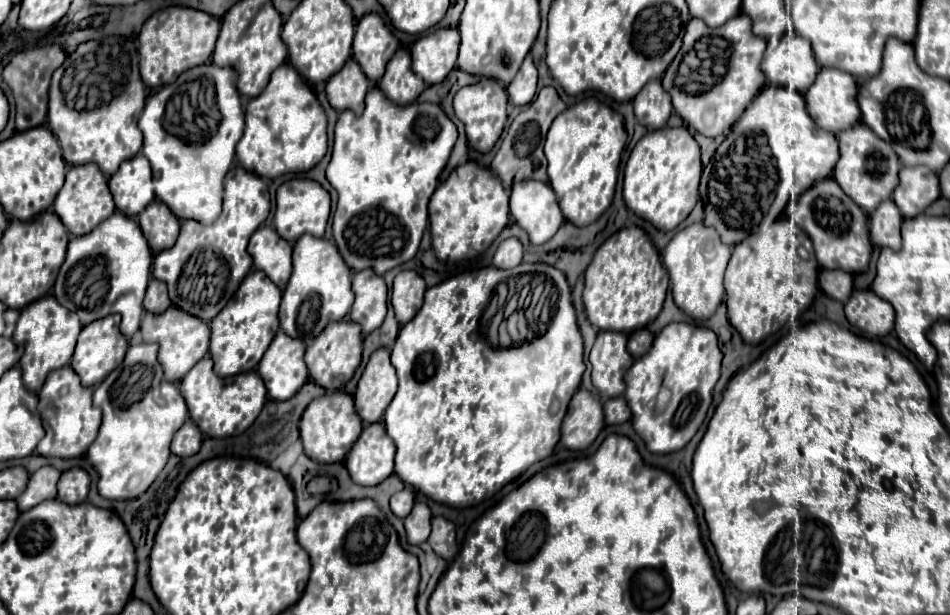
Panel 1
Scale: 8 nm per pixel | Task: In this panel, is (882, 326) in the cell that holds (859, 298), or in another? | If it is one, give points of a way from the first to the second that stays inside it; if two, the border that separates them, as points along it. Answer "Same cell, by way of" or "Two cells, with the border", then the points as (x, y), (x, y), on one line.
Same cell, by way of (869, 296)

